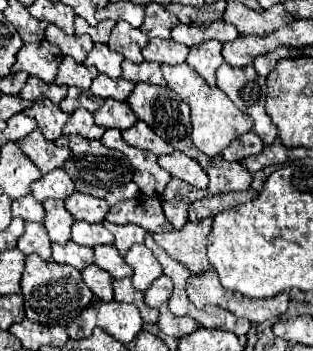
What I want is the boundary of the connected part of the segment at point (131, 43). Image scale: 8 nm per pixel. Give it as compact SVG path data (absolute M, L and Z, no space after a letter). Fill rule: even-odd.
M118 21L116 27L112 29L112 35L110 35L110 41L108 41L108 47L118 51L120 55L124 55L128 61L132 63L142 63L144 57L140 53L140 49L148 43L148 37L132 27L130 23L126 21Z

